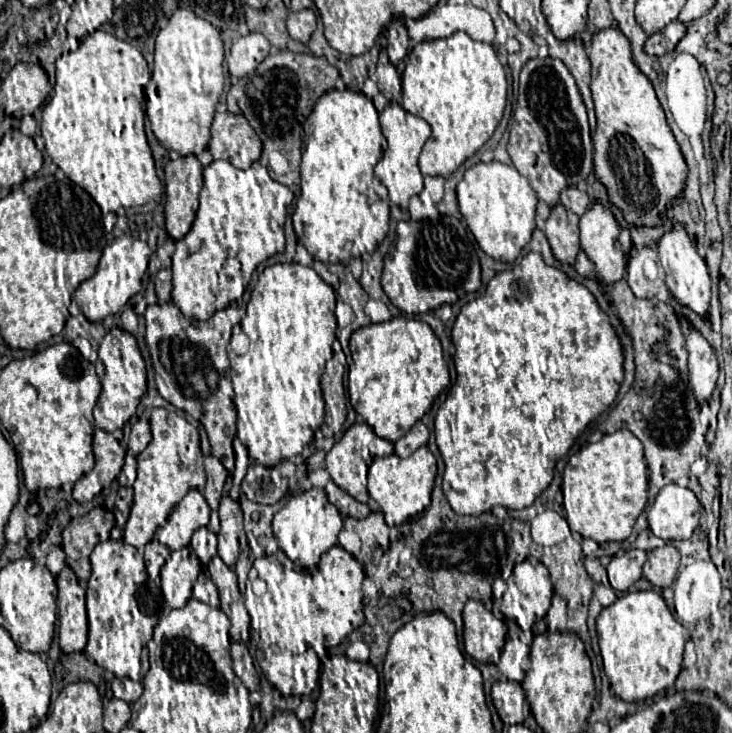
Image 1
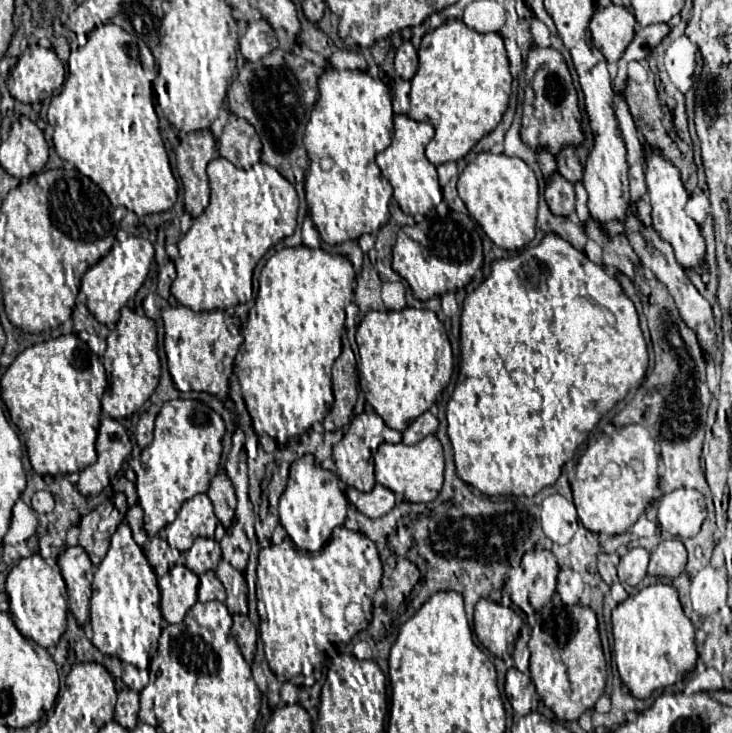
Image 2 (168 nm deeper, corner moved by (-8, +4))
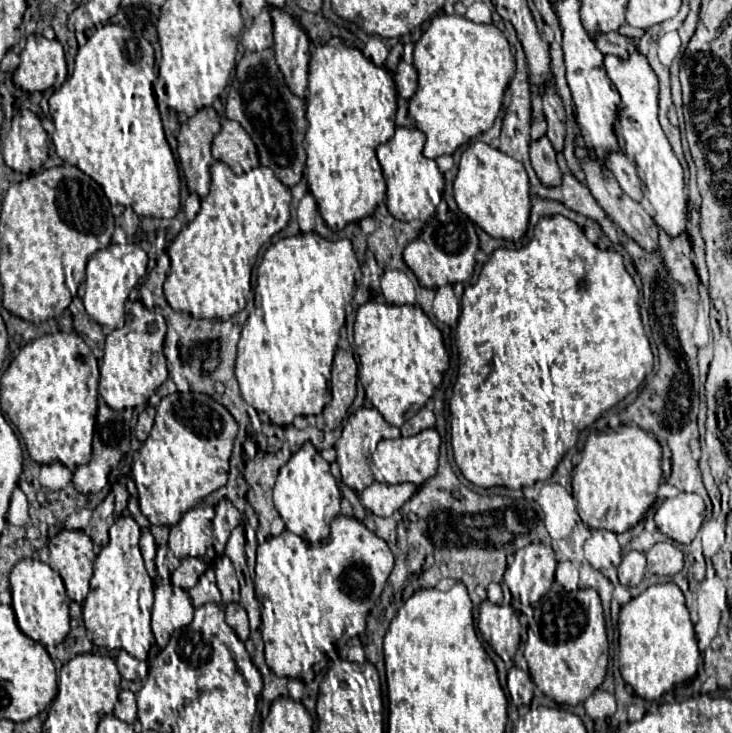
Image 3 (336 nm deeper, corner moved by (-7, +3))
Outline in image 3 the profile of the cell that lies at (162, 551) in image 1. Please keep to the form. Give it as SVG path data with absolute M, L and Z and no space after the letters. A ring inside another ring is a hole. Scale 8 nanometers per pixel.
M158 546L155 564L157 574L161 577L163 583L170 583L171 573L180 566L181 562L167 546Z

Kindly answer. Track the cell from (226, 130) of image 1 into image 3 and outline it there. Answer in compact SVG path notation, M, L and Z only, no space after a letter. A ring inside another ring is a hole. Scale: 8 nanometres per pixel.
M223 120L211 152L215 160L225 162L235 174L243 174L259 166L255 144L239 122Z

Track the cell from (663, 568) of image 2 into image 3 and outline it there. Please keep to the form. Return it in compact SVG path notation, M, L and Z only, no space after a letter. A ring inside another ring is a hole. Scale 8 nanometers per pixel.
M659 542L647 552L647 570L659 576L673 576L683 568L683 552L671 542Z

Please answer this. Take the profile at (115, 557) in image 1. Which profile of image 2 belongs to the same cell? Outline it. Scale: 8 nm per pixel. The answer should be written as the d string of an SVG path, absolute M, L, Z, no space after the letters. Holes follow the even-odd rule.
M120 523L120 525L118 525L116 533L114 533L114 535L112 535L112 539L110 539L108 553L106 553L106 557L102 559L102 563L98 565L98 569L96 569L96 573L94 573L94 583L92 583L92 599L90 599L90 625L92 625L92 631L94 631L92 643L94 643L94 647L96 647L98 651L102 651L104 655L114 655L114 657L118 657L120 661L130 663L130 665L134 665L134 667L138 667L138 669L148 669L152 658L151 649L156 649L157 654L158 638L162 630L162 611L160 611L160 587L158 587L158 577L156 577L156 573L152 571L152 567L150 567L150 563L148 563L146 555L142 553L142 549L140 549L140 547L136 545L136 541L132 539L132 531L130 531L128 523Z

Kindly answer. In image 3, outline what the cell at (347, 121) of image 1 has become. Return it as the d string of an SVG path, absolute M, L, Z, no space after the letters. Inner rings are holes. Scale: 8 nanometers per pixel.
M331 38L317 44L309 60L309 88L307 88L307 134L305 152L307 168L305 178L309 192L319 204L319 212L331 230L341 230L349 222L359 222L371 216L375 206L385 198L385 180L381 174L375 148L387 142L395 134L395 112L397 112L397 90L393 76L387 68L375 66L361 50L349 46L341 38Z

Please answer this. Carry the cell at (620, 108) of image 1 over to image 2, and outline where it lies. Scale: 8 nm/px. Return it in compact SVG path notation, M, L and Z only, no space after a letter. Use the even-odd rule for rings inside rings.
M622 5L598 9L590 21L592 41L608 61L618 61L620 55L624 55L628 43L632 43L634 33L636 19L632 11Z

